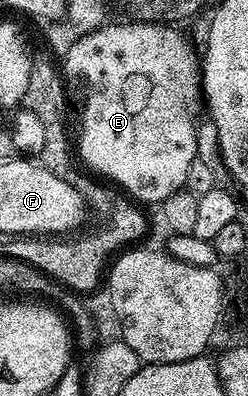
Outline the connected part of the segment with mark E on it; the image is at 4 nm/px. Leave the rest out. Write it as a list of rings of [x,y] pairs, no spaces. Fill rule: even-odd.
[[[108,23],[97,30],[91,30],[89,33],[83,34],[63,54],[66,69],[64,69],[64,72],[66,74],[69,72],[71,76],[77,77],[78,83],[81,84],[81,130],[77,133],[77,147],[75,143],[75,149],[77,153],[78,151],[81,152],[82,159],[94,169],[94,171],[92,170],[94,174],[102,173],[103,176],[110,177],[114,181],[110,182],[124,190],[132,200],[144,203],[146,206],[153,205],[153,207],[157,207],[160,206],[161,202],[167,200],[171,194],[185,188],[187,170],[191,168],[191,163],[197,160],[197,127],[199,124],[197,101],[199,105],[203,97],[201,67],[198,54],[197,57],[193,54],[192,43],[177,30],[180,28],[174,27],[172,24],[128,24],[114,25],[114,23]]]

